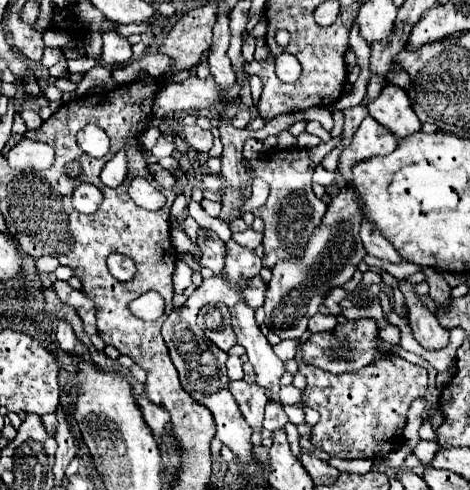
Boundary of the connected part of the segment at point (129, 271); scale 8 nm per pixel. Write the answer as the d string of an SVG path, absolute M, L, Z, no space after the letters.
M111 253L107 257L107 267L109 267L109 273L119 279L119 281L131 281L135 277L135 261L131 261L131 257L125 257L121 253Z

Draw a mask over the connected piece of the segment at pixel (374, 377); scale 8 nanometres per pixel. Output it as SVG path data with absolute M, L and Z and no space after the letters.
M389 355L379 359L373 365L367 365L355 373L341 373L333 375L329 371L317 369L313 365L299 365L299 371L307 379L307 387L303 391L303 403L311 409L315 409L321 419L311 429L311 443L315 447L321 447L331 457L343 457L343 459L357 459L357 457L387 457L391 451L399 449L403 445L403 427L407 421L407 409L411 401L419 395L427 393L427 369L413 365L399 355Z

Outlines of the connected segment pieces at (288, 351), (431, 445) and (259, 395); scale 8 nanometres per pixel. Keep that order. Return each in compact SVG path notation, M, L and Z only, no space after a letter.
M285 339L273 346L273 351L282 361L286 361L295 356L297 343L298 339Z
M433 437L433 439L423 439L419 441L419 445L413 449L413 453L421 459L421 463L427 467L429 461L433 459L433 453L439 449L439 439Z
M231 381L229 391L235 397L235 401L237 401L245 421L249 423L249 427L259 433L263 429L263 409L267 403L265 389L261 389L255 383L247 385L245 381Z

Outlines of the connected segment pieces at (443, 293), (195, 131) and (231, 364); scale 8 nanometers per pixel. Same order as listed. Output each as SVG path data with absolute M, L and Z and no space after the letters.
M421 269L421 273L425 275L425 281L429 285L429 295L439 303L439 305L447 305L451 299L451 287L445 283L441 271L437 269Z
M199 125L183 127L183 139L195 151L209 151L213 147L213 135L211 135L211 131L201 129Z
M229 355L227 359L227 373L231 379L243 379L243 361L237 355Z

